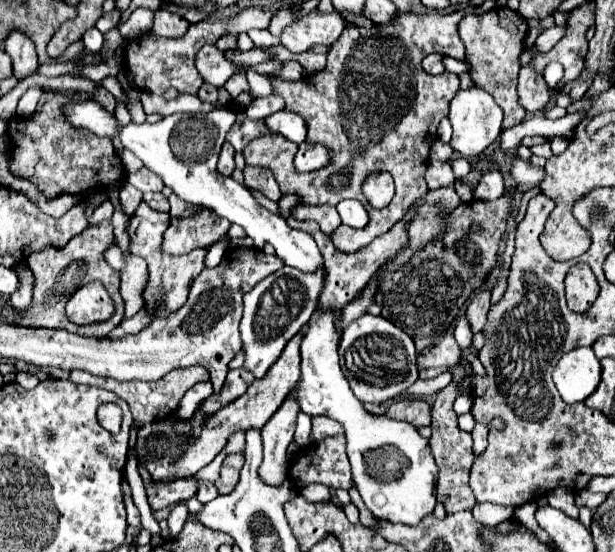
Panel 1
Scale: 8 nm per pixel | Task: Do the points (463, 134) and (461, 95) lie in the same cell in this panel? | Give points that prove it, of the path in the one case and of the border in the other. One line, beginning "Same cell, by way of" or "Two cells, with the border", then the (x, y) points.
Same cell, by way of (472, 126)

